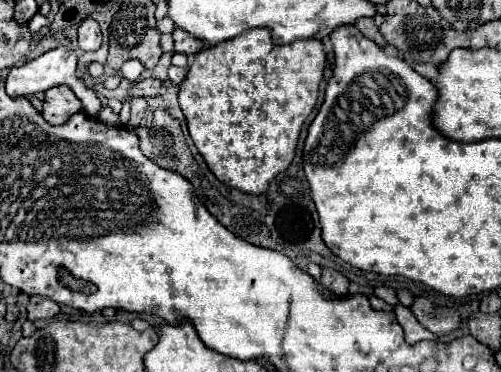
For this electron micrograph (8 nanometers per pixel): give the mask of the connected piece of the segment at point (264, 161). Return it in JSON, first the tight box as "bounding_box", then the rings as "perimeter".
{"bounding_box":[179,29,327,193],"perimeter":[[[251,29],[243,35],[197,53],[185,81],[179,85],[179,105],[187,119],[189,135],[213,175],[243,193],[263,193],[269,183],[285,171],[293,157],[301,127],[317,103],[327,55],[317,39],[297,39],[289,45],[275,45],[271,31]]]}

